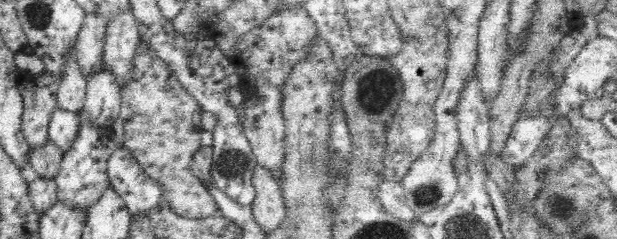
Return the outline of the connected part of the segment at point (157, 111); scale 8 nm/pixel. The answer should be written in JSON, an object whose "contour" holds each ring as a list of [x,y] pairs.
{"contour":[[[146,41],[137,45],[131,78],[121,87],[120,118],[124,121],[123,145],[140,167],[162,186],[159,204],[180,216],[204,219],[219,212],[204,183],[191,172],[194,153],[200,145],[202,110],[181,86],[176,74],[160,60]]]}

